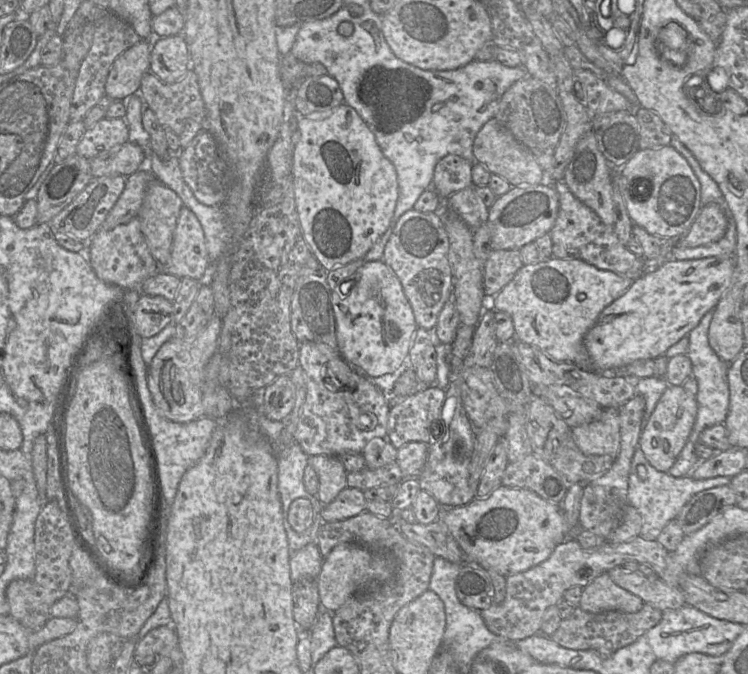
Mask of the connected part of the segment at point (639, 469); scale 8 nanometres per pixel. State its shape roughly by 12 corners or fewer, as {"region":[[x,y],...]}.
{"region":[[637,448],[628,505],[654,541],[697,493],[732,477],[695,480],[656,470]]}

